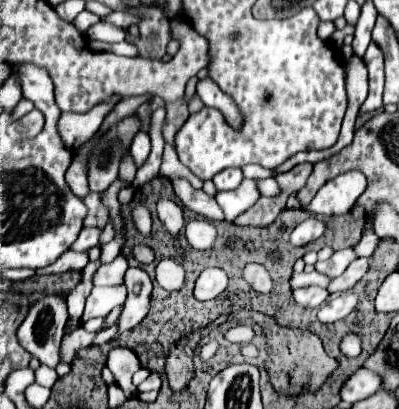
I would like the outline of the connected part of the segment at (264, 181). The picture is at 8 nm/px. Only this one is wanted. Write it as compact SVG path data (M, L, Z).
M260 178L260 180L254 180L254 182L256 182L256 186L258 186L262 196L276 196L280 192L280 188L278 188L274 178Z

